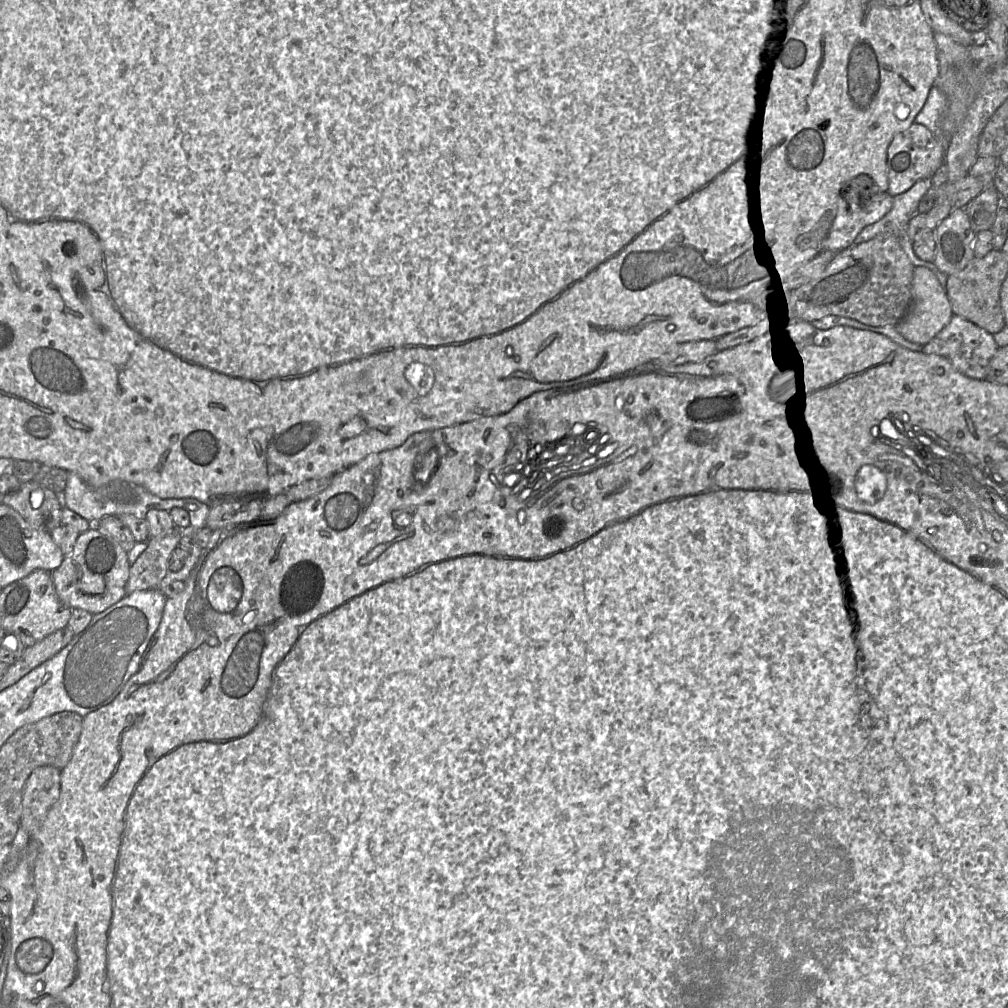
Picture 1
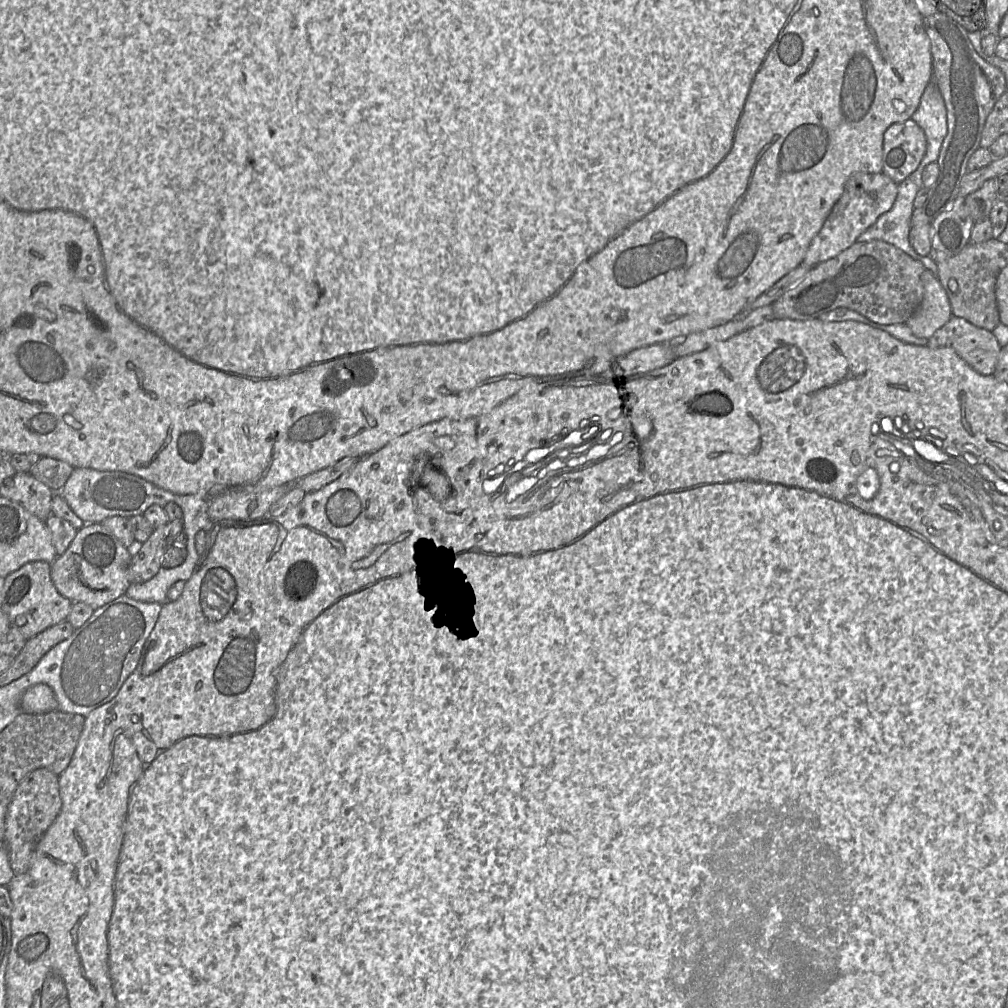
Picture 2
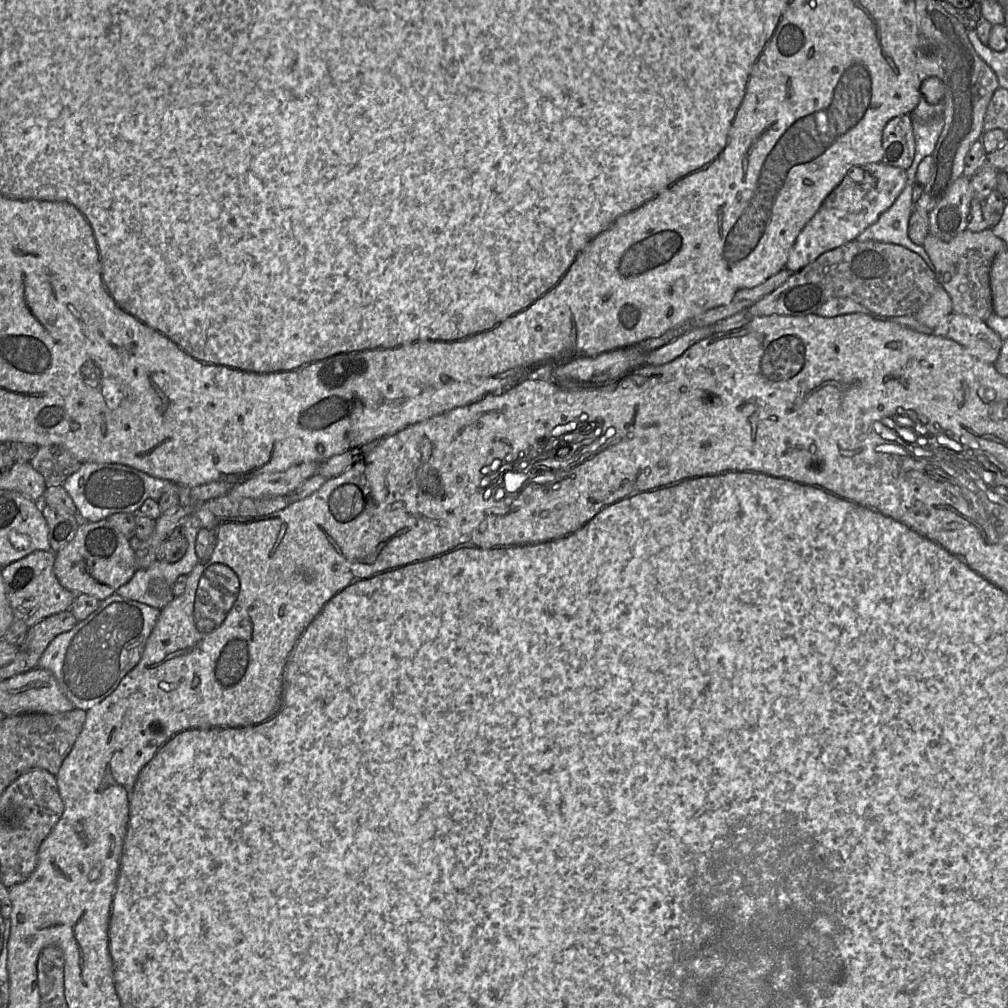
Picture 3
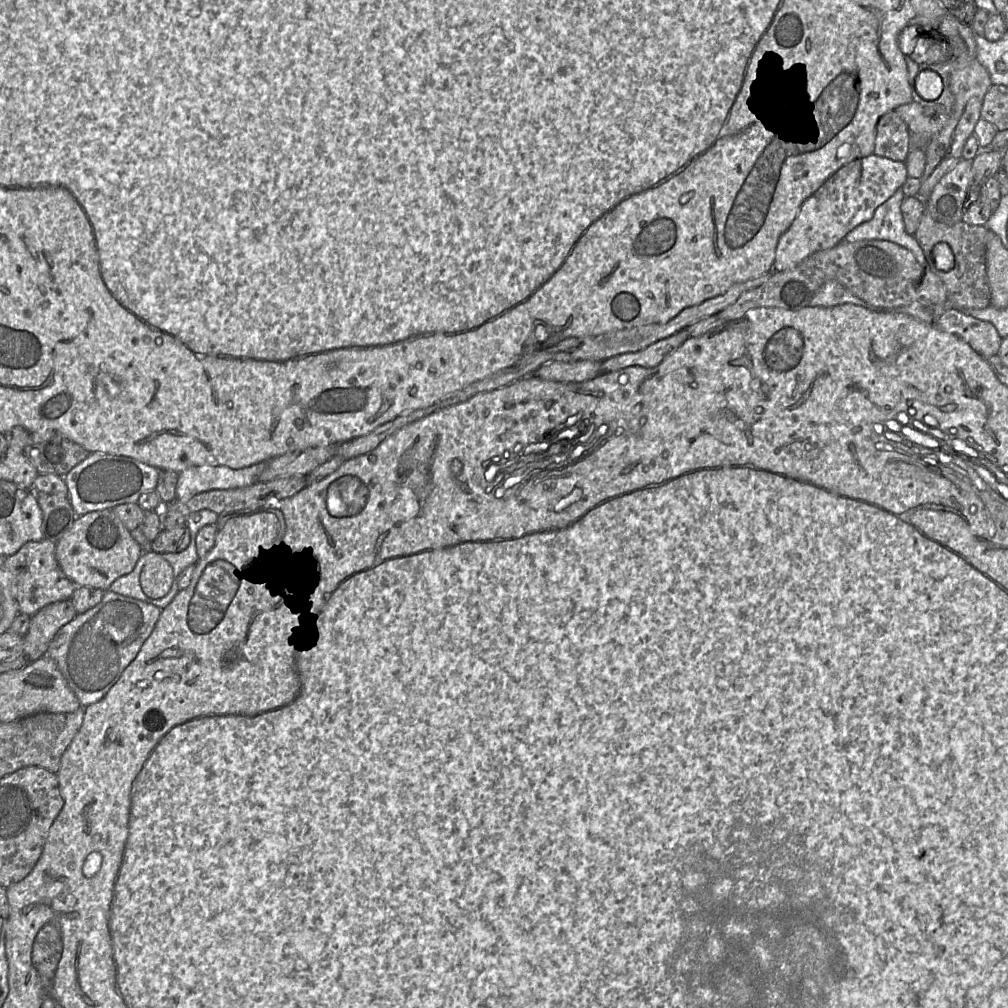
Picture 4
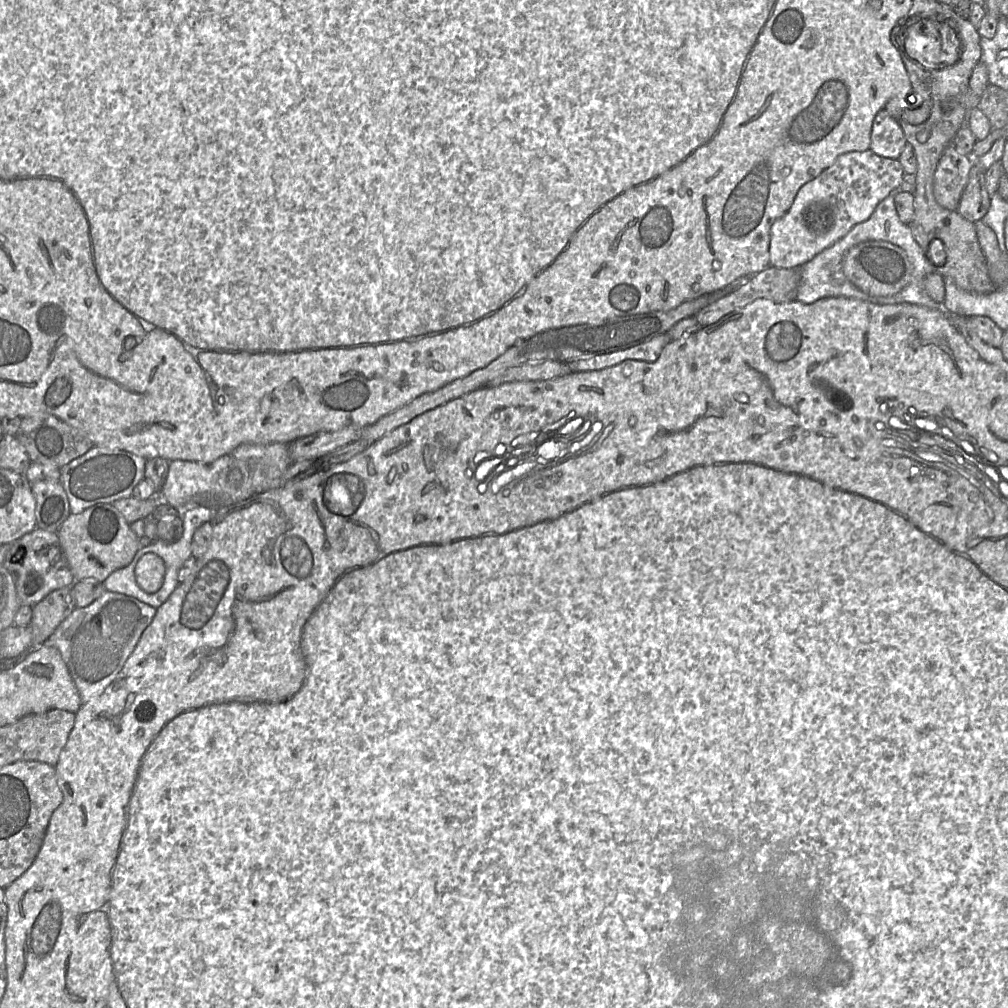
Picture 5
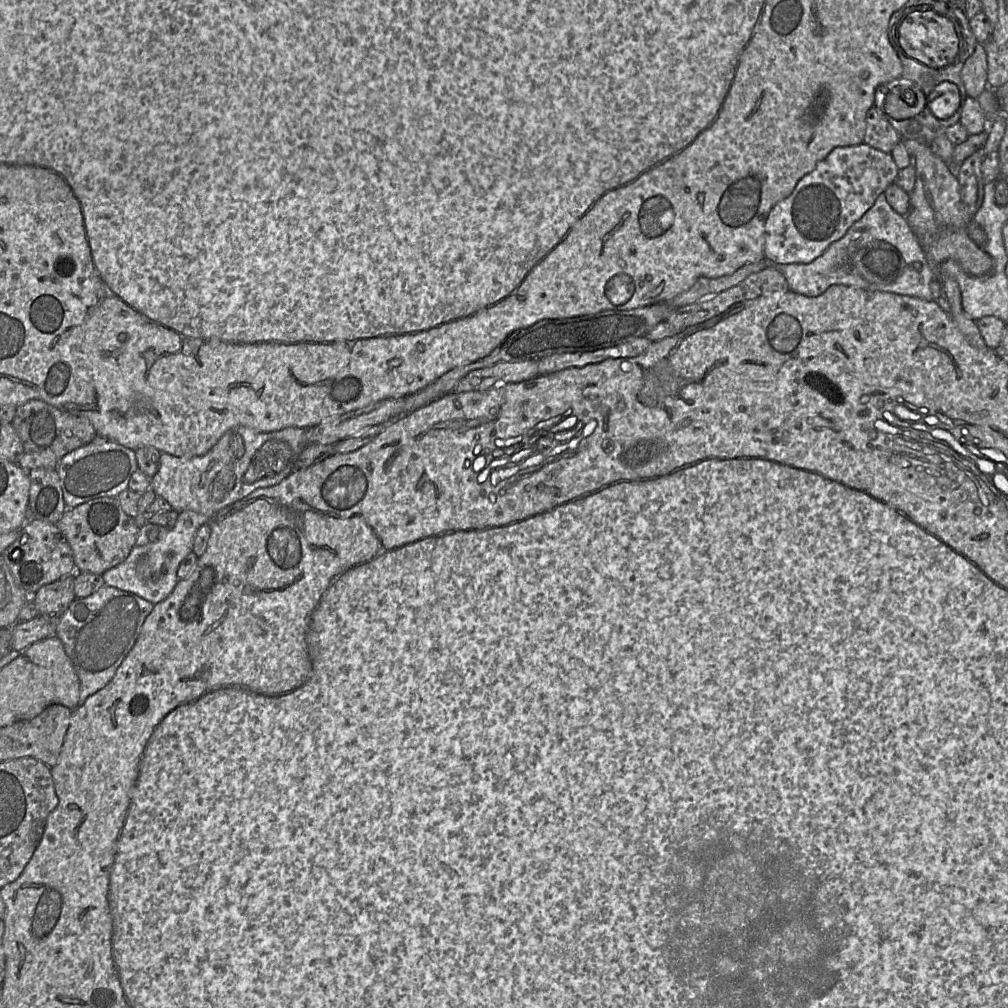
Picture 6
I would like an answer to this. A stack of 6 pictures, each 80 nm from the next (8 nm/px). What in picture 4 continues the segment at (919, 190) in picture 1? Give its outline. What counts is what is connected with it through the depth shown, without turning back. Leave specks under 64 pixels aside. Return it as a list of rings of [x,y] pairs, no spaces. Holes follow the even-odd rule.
[[[898,189],[874,212],[871,220],[850,231],[843,239],[847,242],[862,240],[885,240],[894,242],[910,250],[922,267],[931,267],[918,241],[905,230],[901,204],[905,198],[902,189]]]

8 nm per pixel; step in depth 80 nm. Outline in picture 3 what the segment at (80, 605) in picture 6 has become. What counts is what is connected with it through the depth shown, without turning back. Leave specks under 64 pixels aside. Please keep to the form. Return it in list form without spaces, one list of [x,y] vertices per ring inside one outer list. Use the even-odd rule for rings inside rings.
[[[115,593],[100,601],[96,610],[86,619],[77,622],[70,631],[57,635],[45,649],[37,667],[50,671],[74,707],[87,712],[111,694],[123,677],[137,665],[160,611],[157,608],[126,599]]]

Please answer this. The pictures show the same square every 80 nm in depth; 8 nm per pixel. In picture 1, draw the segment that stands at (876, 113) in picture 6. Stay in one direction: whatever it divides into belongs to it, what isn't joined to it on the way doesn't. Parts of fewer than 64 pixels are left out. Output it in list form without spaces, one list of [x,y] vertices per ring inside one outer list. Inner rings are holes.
[[[914,122],[908,129],[897,133],[887,149],[889,188],[893,197],[908,191],[916,182],[930,180],[945,161],[948,138],[941,139],[925,126]]]

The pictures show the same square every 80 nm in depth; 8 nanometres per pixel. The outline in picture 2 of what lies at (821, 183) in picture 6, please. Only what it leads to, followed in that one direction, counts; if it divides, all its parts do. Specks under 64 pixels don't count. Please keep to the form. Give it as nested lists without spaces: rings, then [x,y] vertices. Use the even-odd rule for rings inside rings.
[[[857,172],[853,174],[846,182],[843,194],[826,218],[821,230],[812,240],[803,262],[800,265],[815,266],[821,262],[834,258],[843,250],[852,246],[857,238],[876,222],[879,216],[892,208],[897,195],[898,184],[884,173]]]

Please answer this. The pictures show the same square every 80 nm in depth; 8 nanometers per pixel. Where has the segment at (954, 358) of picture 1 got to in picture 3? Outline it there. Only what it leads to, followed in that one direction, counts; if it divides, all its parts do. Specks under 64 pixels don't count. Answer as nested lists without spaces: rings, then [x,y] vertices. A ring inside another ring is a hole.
[[[952,311],[933,329],[933,335],[951,339],[976,359],[994,364],[1003,340],[984,321]]]

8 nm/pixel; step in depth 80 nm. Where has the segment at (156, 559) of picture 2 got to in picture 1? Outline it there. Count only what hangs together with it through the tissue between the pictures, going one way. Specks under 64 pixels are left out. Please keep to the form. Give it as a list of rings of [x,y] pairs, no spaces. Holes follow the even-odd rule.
[[[174,528],[165,535],[149,538],[146,549],[130,565],[126,595],[136,591],[158,590],[167,574],[168,560],[178,546],[181,533],[181,529]]]

